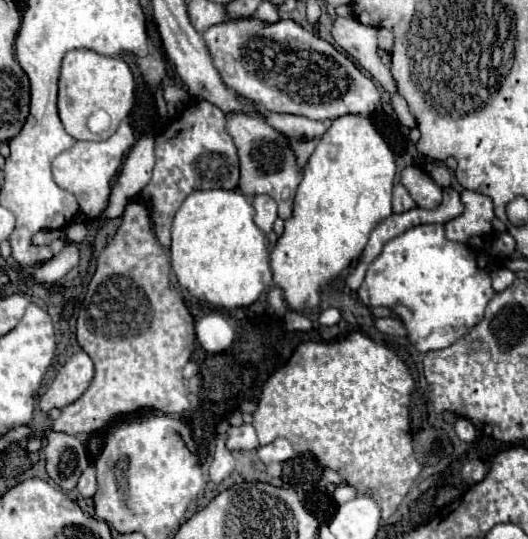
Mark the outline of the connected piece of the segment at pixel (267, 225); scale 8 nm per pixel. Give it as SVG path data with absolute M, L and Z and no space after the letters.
M255 195L253 207L255 207L257 227L261 227L261 231L269 233L273 229L273 221L277 219L277 203L269 195Z

